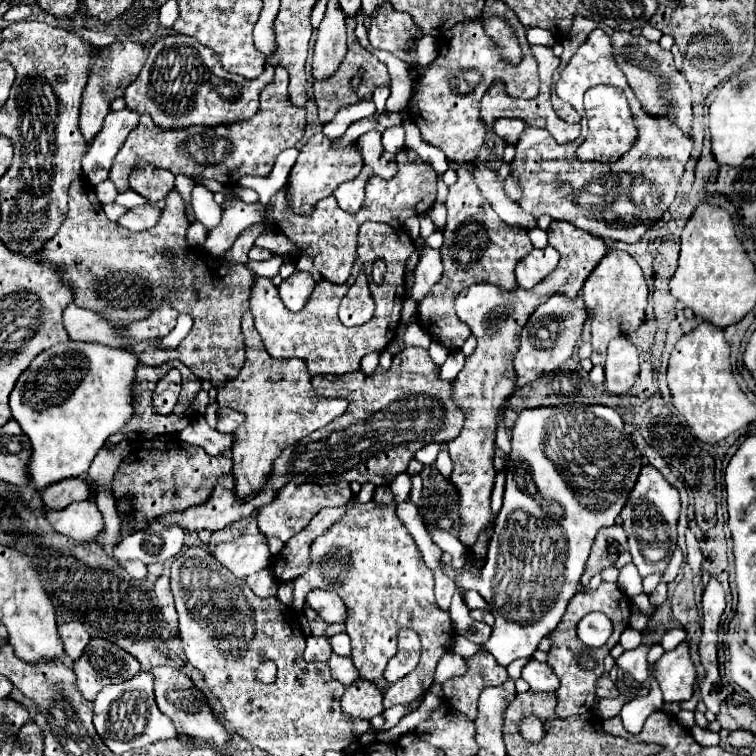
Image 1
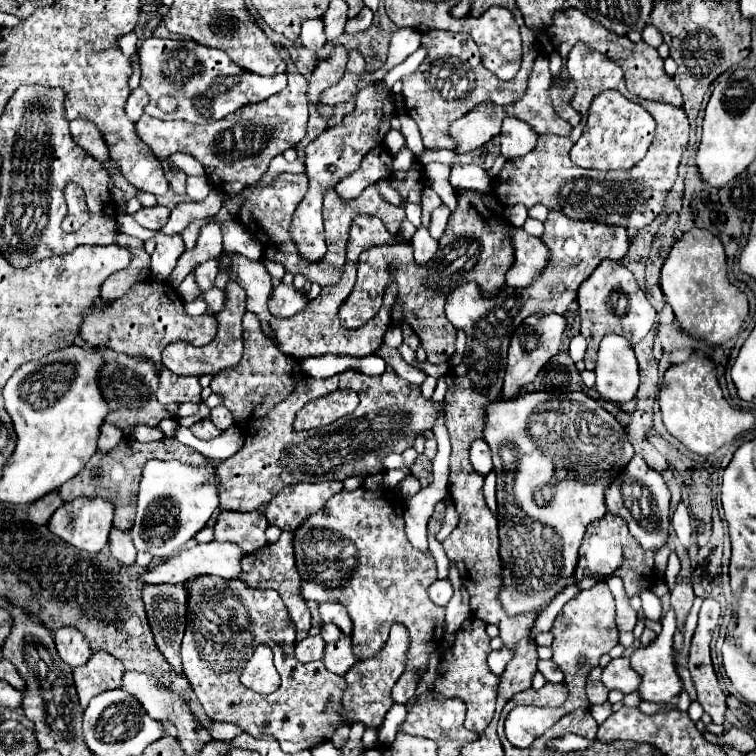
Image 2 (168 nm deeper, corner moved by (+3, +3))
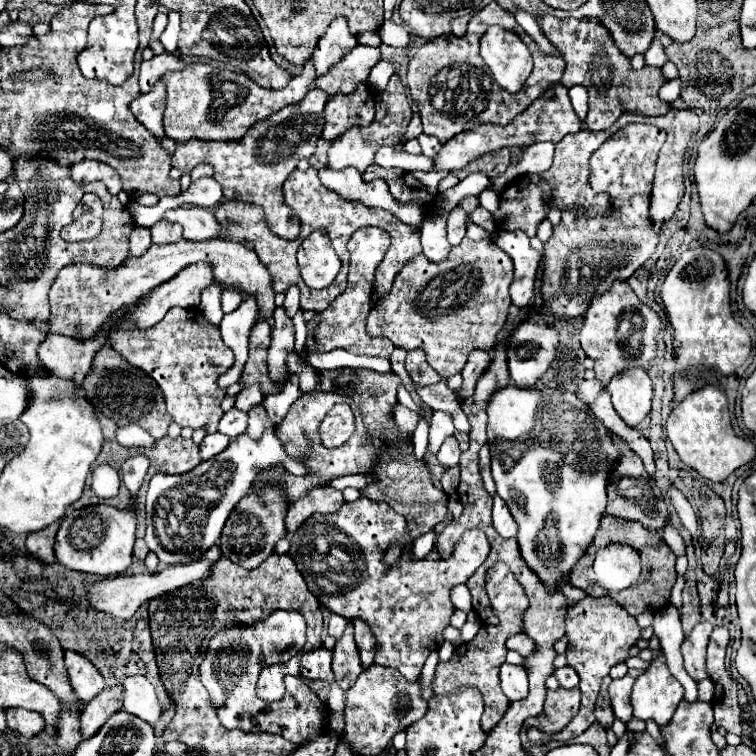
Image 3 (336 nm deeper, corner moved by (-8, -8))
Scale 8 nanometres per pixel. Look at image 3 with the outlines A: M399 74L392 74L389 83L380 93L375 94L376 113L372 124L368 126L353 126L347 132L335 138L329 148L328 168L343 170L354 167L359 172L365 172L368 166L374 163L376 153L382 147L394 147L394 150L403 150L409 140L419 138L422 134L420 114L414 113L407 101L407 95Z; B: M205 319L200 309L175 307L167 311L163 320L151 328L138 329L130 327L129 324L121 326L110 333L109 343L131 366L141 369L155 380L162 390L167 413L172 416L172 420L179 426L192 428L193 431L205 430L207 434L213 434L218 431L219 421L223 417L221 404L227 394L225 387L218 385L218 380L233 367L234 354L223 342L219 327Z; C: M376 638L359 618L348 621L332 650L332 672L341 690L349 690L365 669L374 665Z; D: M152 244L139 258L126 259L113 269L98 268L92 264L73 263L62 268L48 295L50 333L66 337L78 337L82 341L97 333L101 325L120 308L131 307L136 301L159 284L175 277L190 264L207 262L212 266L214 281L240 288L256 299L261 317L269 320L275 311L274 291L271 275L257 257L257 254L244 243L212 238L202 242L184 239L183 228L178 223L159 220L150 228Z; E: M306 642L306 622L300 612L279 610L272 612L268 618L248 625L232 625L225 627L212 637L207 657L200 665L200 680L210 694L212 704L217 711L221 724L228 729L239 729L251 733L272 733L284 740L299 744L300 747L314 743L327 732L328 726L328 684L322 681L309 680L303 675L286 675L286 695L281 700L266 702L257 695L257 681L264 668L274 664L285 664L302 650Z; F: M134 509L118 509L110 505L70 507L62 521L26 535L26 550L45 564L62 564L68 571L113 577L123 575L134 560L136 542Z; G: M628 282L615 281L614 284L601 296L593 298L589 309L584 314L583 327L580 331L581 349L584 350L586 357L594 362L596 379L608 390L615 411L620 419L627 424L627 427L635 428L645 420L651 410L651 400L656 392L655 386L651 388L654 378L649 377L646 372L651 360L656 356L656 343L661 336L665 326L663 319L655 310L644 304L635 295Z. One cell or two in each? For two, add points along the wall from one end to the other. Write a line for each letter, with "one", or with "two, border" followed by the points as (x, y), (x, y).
A: two, border (414, 113), (408, 121), (402, 138), (394, 147)
B: one
C: two, border (351, 620), (353, 638), (359, 654), (360, 664), (364, 669)
D: two, border (183, 239), (181, 238), (171, 243), (152, 243)
E: one
F: two, border (60, 521), (53, 544), (53, 554), (56, 560)
G: two, border (645, 369), (643, 367), (628, 367), (615, 375), (605, 388)

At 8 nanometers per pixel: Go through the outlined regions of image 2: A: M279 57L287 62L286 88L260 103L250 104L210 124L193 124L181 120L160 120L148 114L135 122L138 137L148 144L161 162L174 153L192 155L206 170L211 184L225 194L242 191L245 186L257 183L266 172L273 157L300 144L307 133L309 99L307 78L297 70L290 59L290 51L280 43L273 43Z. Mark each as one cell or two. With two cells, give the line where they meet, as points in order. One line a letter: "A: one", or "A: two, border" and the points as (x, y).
A: one

